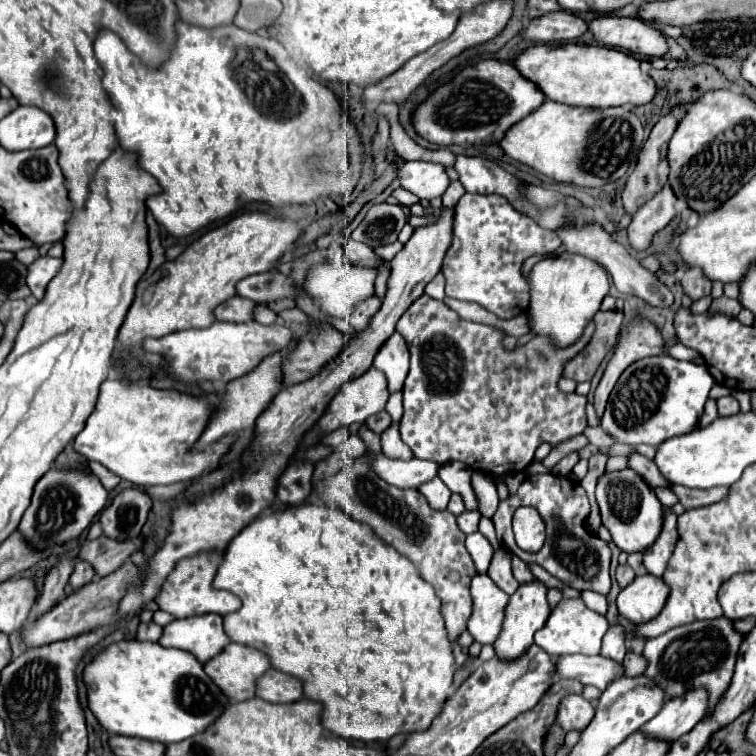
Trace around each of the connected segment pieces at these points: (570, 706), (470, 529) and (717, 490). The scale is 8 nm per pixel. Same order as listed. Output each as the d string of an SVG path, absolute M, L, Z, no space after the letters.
M568 695L560 703L560 713L558 713L558 725L568 733L568 731L584 731L588 723L594 719L594 709L584 697Z
M464 511L462 515L458 515L458 527L470 535L470 533L476 533L478 531L478 521L480 521L480 513L478 511Z
M674 485L672 491L678 495L680 503L686 509L694 509L694 507L706 507L706 505L714 505L718 501L724 501L728 497L730 487L712 487L712 489L690 489L690 487L682 487L682 485Z

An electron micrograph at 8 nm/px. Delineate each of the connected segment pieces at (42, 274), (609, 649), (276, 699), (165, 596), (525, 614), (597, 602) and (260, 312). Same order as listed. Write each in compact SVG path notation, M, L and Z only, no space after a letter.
M38 257L32 265L28 265L28 277L26 277L26 283L32 291L32 295L36 299L42 299L44 297L44 291L46 291L46 285L52 281L52 277L58 273L62 261L60 259L54 259L54 257Z
M612 625L608 629L608 633L604 635L604 641L602 641L602 653L600 655L622 663L622 659L626 655L626 631L622 625Z
M268 669L256 681L256 697L270 701L270 703L294 703L302 699L302 683L286 673L276 669Z
M206 551L206 553L196 553L192 557L180 559L172 573L164 579L164 585L160 587L160 593L156 595L156 603L162 611L172 613L176 619L192 617L192 615L204 615L204 613L218 613L218 615L228 615L240 609L240 599L234 597L232 593L218 591L212 587L212 579L220 567L222 561L222 551Z
M532 581L532 583L520 585L520 589L510 597L508 609L506 609L506 619L504 619L504 629L498 637L498 641L494 643L494 651L500 661L520 659L532 647L534 633L544 627L544 621L550 615L546 593L548 593L548 589L544 587L542 581Z
M584 591L582 597L584 597L586 607L590 607L592 611L596 611L596 613L600 613L600 615L606 615L606 611L608 611L606 597L600 597L598 593L592 593L592 591Z
M258 305L256 313L254 313L254 319L256 319L258 323L270 325L270 323L274 323L274 321L276 321L276 313L274 313L274 311L270 311L270 309L268 309L268 305Z

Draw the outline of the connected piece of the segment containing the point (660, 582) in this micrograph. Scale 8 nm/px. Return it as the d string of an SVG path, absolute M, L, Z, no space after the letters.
M650 573L636 577L628 587L624 587L618 595L618 611L632 623L648 623L656 617L670 595L670 585L664 579L654 577Z

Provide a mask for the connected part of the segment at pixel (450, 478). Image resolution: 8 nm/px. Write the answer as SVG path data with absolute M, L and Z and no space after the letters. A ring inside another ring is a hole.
M446 463L446 465L440 465L438 477L452 489L452 493L462 495L466 509L478 509L478 499L474 495L472 481L470 481L472 477L470 467L466 467L464 463Z

